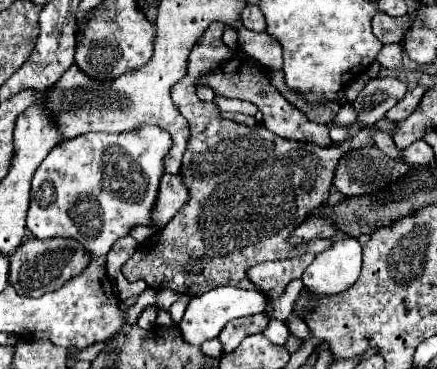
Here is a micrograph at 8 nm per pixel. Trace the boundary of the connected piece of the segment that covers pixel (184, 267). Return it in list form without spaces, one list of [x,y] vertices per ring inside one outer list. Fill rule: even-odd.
[[[223,24],[207,28],[189,56],[187,76],[171,90],[175,106],[191,126],[179,172],[189,188],[189,200],[163,230],[139,244],[137,252],[121,266],[129,282],[143,280],[153,290],[171,288],[185,296],[199,296],[215,286],[229,284],[261,292],[247,276],[253,264],[327,250],[331,240],[315,238],[309,244],[291,246],[287,238],[311,208],[325,202],[339,158],[351,148],[373,144],[369,130],[361,130],[339,148],[321,148],[285,140],[261,124],[249,128],[223,120],[219,106],[215,102],[201,102],[193,90],[193,76],[201,76],[233,56],[221,40],[223,28]]]

